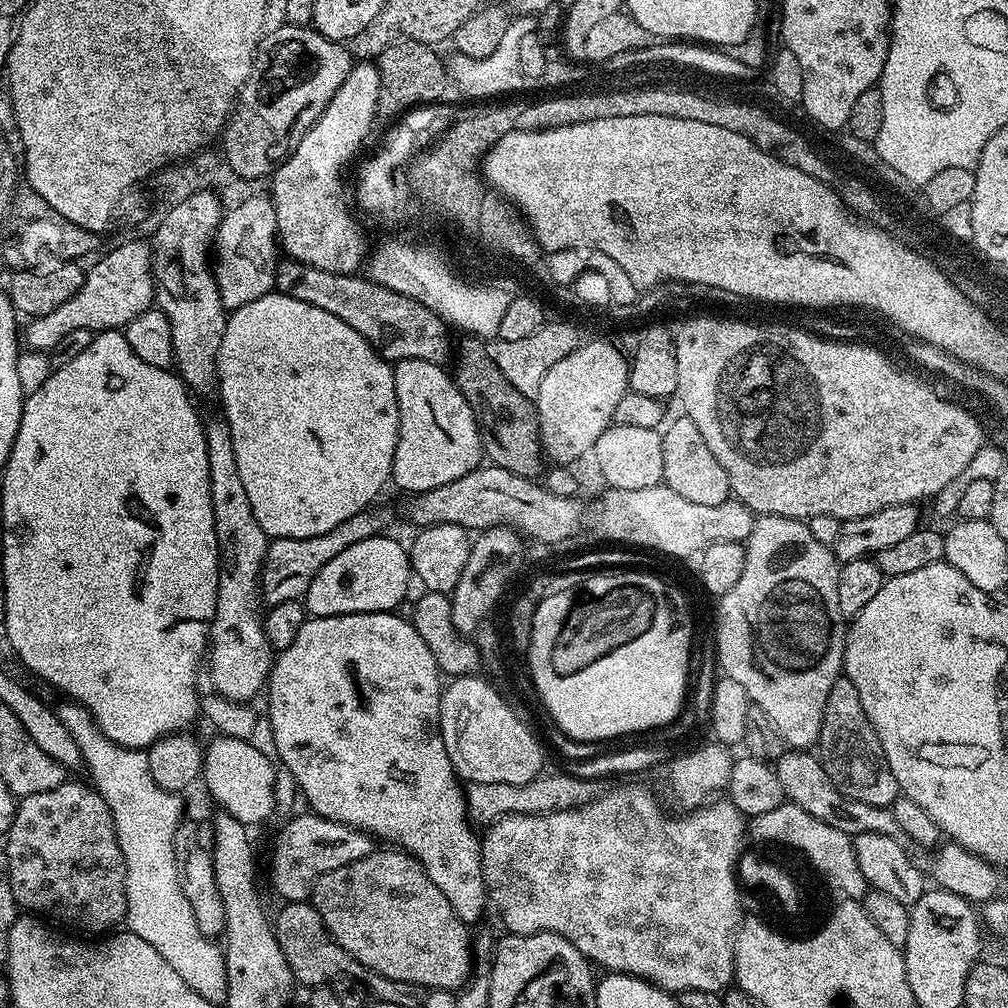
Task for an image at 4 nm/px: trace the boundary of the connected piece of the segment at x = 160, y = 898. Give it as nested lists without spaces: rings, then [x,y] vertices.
[[[64,702],[56,708],[56,713],[62,718],[66,730],[74,734],[83,767],[88,767],[92,775],[91,787],[106,802],[116,827],[126,866],[127,931],[138,934],[142,942],[150,942],[150,946],[154,946],[154,950],[158,950],[178,974],[182,974],[182,982],[186,982],[194,994],[202,994],[206,1002],[227,1005],[224,949],[213,937],[198,930],[194,910],[190,910],[190,902],[186,902],[186,894],[182,894],[178,882],[174,838],[182,823],[183,816],[180,815],[184,812],[181,797],[162,790],[162,786],[150,778],[147,751],[123,748],[110,742],[82,705]]]

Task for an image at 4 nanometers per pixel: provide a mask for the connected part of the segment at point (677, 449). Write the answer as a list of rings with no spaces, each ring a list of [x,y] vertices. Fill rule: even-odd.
[[[683,414],[677,416],[677,420],[662,432],[663,483],[670,490],[682,494],[682,498],[699,502],[701,506],[718,506],[718,502],[726,502],[730,499],[730,489],[722,462],[714,458],[710,446],[706,446],[706,438],[698,434],[698,426],[694,426],[692,419]]]

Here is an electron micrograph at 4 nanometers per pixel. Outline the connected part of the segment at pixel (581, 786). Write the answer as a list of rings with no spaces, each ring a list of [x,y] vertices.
[[[567,771],[565,773],[560,772],[557,776],[544,774],[525,784],[511,784],[510,782],[468,784],[466,788],[468,815],[477,825],[480,823],[484,824],[483,826],[491,826],[503,816],[527,816],[529,814],[570,810],[590,803],[597,795],[596,786],[593,781],[576,777]]]

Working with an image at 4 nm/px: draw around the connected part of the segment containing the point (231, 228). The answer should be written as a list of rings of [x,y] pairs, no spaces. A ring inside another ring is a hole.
[[[267,195],[252,196],[221,215],[220,227],[214,237],[214,271],[225,309],[241,308],[246,306],[246,302],[254,302],[275,289],[276,252],[276,208]],[[240,252],[252,264],[240,264]]]

